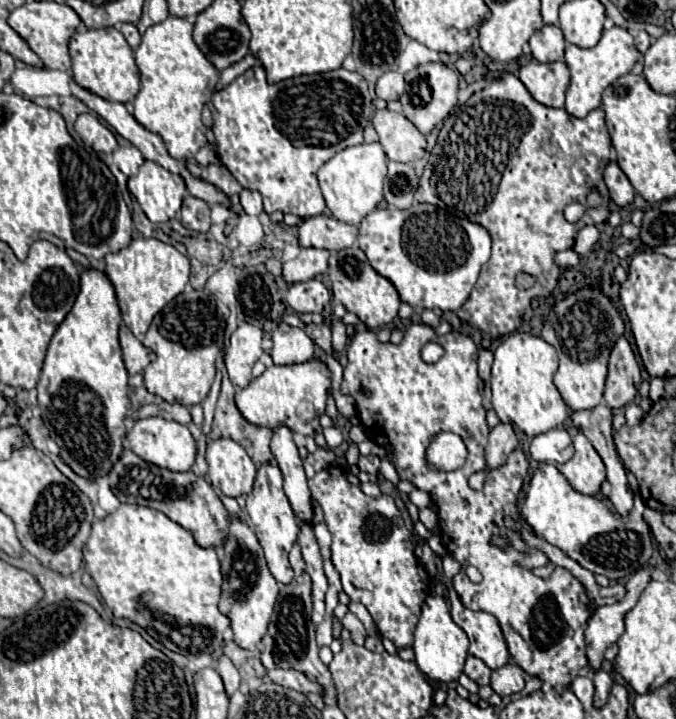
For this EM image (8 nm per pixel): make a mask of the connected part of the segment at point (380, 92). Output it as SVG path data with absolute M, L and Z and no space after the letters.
M385 72L377 80L377 96L383 100L397 100L405 92L405 80L399 72Z

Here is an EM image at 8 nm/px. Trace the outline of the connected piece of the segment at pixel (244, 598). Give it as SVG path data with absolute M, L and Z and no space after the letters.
M233 518L225 546L219 550L219 560L223 572L223 594L219 600L219 610L231 620L235 644L243 650L257 650L257 642L261 642L267 632L267 624L279 594L279 584L271 576L257 536L247 526L247 522Z

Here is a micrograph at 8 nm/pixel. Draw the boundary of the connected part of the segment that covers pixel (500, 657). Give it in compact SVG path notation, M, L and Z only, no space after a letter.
M451 582L447 588L449 602L451 602L451 616L453 616L455 624L459 624L465 630L465 634L469 636L469 642L471 642L469 654L483 660L491 670L507 664L509 652L507 652L507 644L501 634L497 618L487 612L467 610L461 604Z

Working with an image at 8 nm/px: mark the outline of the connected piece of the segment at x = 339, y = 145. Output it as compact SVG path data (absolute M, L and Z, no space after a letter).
M255 64L229 86L215 92L209 100L209 110L213 114L213 132L219 160L243 188L257 190L263 196L265 212L273 214L275 210L281 210L283 214L291 212L301 218L311 218L323 214L327 208L317 184L317 170L337 152L363 142L363 130L373 112L373 104L367 82L357 72L337 68L323 74L289 78L269 86L263 66Z

